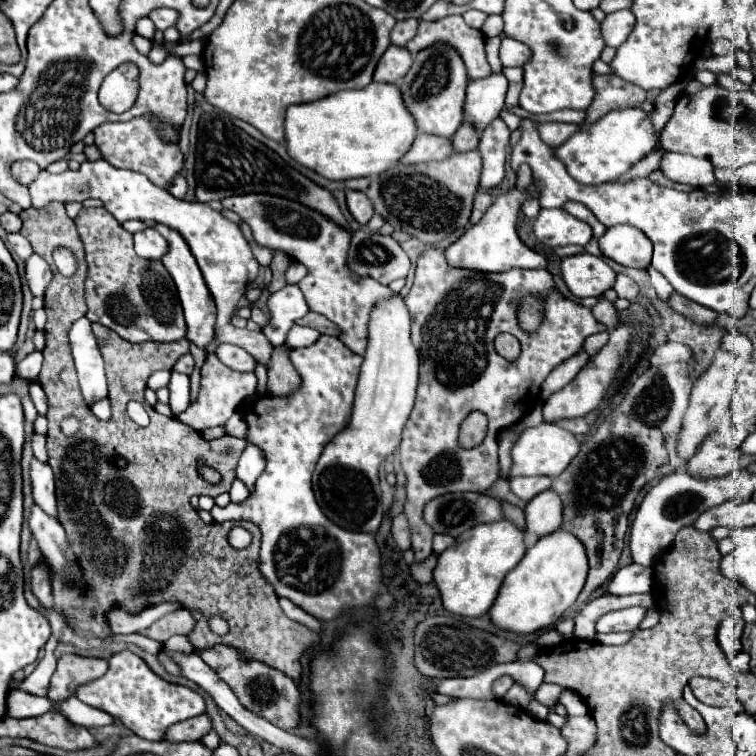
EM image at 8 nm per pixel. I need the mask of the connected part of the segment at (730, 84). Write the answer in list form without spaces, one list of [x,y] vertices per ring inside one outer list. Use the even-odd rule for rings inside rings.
[[[719,73],[719,75],[717,75],[717,81],[719,81],[725,89],[731,89],[731,91],[749,89],[749,85],[743,85],[741,81],[737,81],[737,79],[733,77],[733,73]]]

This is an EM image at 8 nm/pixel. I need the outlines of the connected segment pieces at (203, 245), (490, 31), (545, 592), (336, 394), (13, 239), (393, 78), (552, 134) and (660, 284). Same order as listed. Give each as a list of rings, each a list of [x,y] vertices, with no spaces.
[[[85,161],[77,171],[63,171],[59,175],[53,175],[49,171],[41,171],[39,177],[29,185],[31,201],[35,209],[43,209],[53,201],[59,201],[63,205],[67,203],[81,203],[89,197],[97,197],[103,202],[105,209],[109,209],[119,223],[129,219],[141,219],[141,221],[155,221],[163,223],[175,231],[187,241],[191,253],[197,257],[197,263],[201,267],[203,279],[215,297],[217,303],[217,329],[215,335],[221,343],[235,343],[249,351],[257,363],[269,365],[273,345],[269,343],[262,331],[253,332],[247,329],[235,329],[229,319],[237,307],[237,301],[245,295],[247,287],[257,279],[259,275],[259,261],[253,257],[251,247],[243,233],[239,231],[237,223],[225,219],[219,211],[211,209],[207,203],[189,203],[175,199],[171,193],[167,193],[163,187],[157,187],[151,183],[145,175],[129,169],[117,169],[113,165],[107,165],[107,161]]]
[[[489,15],[487,21],[483,23],[481,31],[485,33],[485,37],[495,37],[495,35],[501,35],[503,33],[503,21],[499,15]]]
[[[555,531],[541,537],[527,549],[519,565],[507,573],[495,603],[489,609],[491,623],[503,631],[529,635],[557,623],[557,619],[577,601],[587,577],[587,555],[571,533]]]
[[[321,335],[313,345],[293,349],[291,361],[297,363],[297,373],[301,377],[301,387],[289,395],[275,397],[267,395],[263,403],[259,405],[259,411],[249,411],[245,415],[245,421],[249,425],[249,437],[255,445],[259,445],[267,455],[267,467],[255,481],[253,493],[243,503],[229,503],[227,507],[213,507],[211,515],[215,523],[223,523],[229,519],[235,521],[251,521],[255,523],[261,533],[261,573],[265,573],[265,579],[273,585],[275,593],[281,597],[291,599],[295,605],[305,609],[309,615],[317,619],[333,619],[341,611],[349,607],[361,607],[361,605],[375,605],[383,609],[381,621],[387,623],[391,619],[389,609],[393,603],[397,603],[385,585],[381,583],[381,559],[377,541],[369,533],[359,531],[347,531],[335,525],[325,517],[325,513],[319,509],[315,501],[315,493],[311,489],[311,475],[315,469],[315,463],[323,451],[323,447],[339,433],[347,423],[353,407],[353,387],[359,377],[359,367],[363,363],[361,357],[355,357],[351,349],[347,349],[337,337]]]
[[[13,233],[13,235],[9,235],[7,239],[9,239],[9,243],[13,245],[13,251],[15,251],[23,261],[27,261],[27,259],[33,255],[31,243],[29,243],[21,233]]]
[[[389,45],[389,49],[379,59],[379,65],[375,69],[373,81],[397,83],[401,77],[405,77],[405,73],[411,67],[411,63],[413,63],[413,55],[407,53],[407,49]]]
[[[539,123],[537,125],[539,137],[551,149],[557,149],[559,145],[563,145],[579,129],[581,129],[581,125],[573,125],[573,123]]]
[[[649,265],[649,275],[651,275],[651,283],[653,283],[653,287],[655,287],[655,291],[657,291],[657,295],[661,297],[661,299],[669,299],[669,295],[671,295],[671,283],[661,275],[661,273],[657,273],[657,269],[653,267],[653,265]]]

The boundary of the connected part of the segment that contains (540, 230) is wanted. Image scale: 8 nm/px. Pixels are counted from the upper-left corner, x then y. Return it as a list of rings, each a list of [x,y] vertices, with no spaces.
[[[541,209],[533,221],[533,233],[551,249],[561,245],[587,245],[593,237],[585,221],[567,215],[563,209]]]

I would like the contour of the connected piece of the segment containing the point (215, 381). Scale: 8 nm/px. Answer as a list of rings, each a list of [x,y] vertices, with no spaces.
[[[211,353],[205,361],[205,365],[201,367],[201,389],[199,389],[199,397],[197,401],[191,403],[191,407],[187,411],[183,411],[177,419],[181,423],[187,423],[189,427],[197,429],[199,433],[203,429],[209,427],[217,427],[217,425],[225,425],[229,421],[229,417],[237,411],[239,403],[247,397],[251,397],[256,392],[257,377],[254,372],[240,373],[225,367],[215,353]]]

